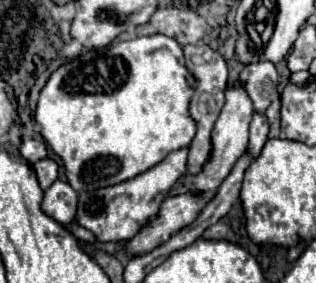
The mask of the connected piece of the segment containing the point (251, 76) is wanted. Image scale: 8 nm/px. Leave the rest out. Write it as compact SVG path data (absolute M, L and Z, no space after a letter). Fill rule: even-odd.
M256 63L246 65L240 73L240 83L244 85L248 97L254 103L254 111L266 111L270 105L270 97L274 95L274 89L278 85L276 67L268 63Z

